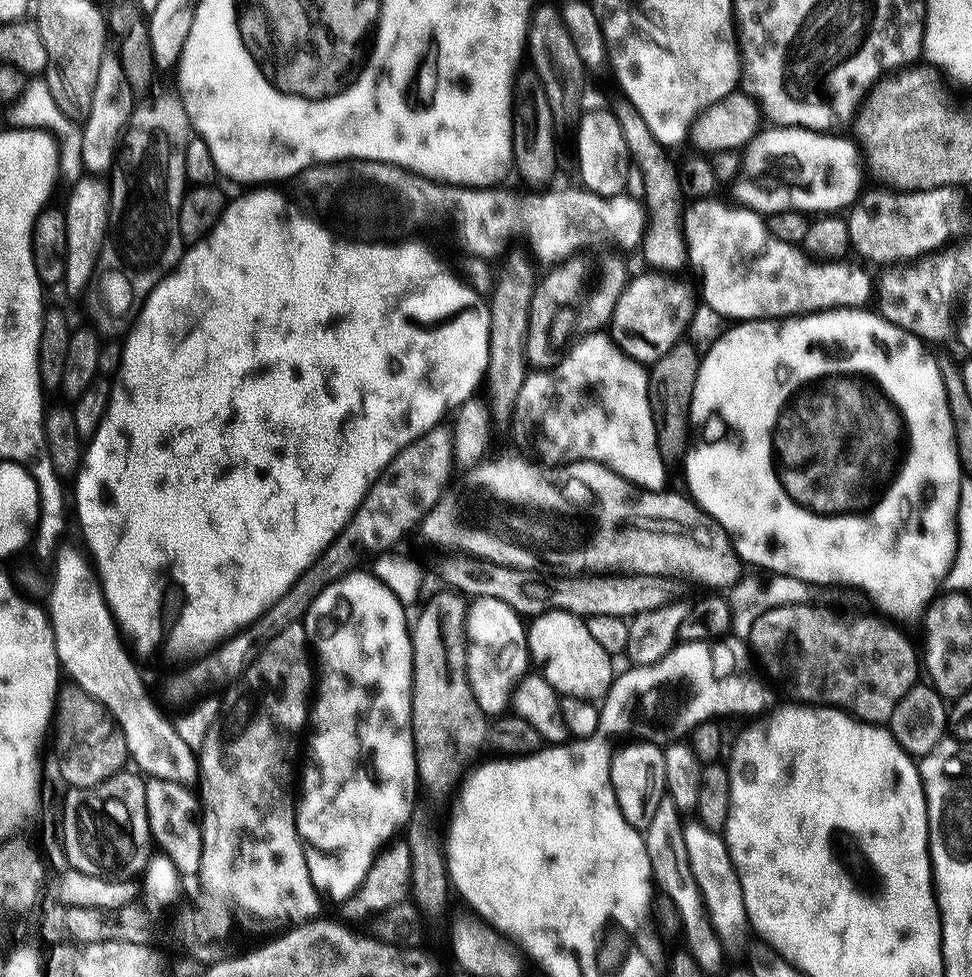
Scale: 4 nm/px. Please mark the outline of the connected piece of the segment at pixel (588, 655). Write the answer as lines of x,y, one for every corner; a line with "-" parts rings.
549,611
541,616
531,617
527,625
528,654
533,665
538,667
539,675
550,682
550,686
561,697
573,696
593,702
603,701
614,679
612,664
614,658
598,646
591,636
587,623
574,613

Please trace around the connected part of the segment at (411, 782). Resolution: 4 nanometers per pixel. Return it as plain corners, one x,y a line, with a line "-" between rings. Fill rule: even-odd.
357,570
348,573
338,582
326,586
318,598
314,598
314,606
304,615
308,623
308,632
312,632
312,640
316,640
316,648
320,648
320,656
328,660
328,668
324,668
324,688
320,691
320,704
316,708
316,740
312,740
312,764
308,764
308,784
304,784
304,808
298,808
300,813
300,832
312,840
316,851
306,855
306,866
321,897
332,900
351,901
362,886
374,858
393,839
396,831
403,829
408,823
414,807
412,795
418,788
416,773
416,747
412,737
412,634
409,617
404,617
405,605
400,603
381,580
376,579
371,571

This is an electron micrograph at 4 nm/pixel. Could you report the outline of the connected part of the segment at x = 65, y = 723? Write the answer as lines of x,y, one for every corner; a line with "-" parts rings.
75,686
67,688
63,691
54,718
55,726
57,724
56,752
60,755
60,776
68,788
93,788
106,782
106,778
129,763
126,738
118,735
112,717
98,701

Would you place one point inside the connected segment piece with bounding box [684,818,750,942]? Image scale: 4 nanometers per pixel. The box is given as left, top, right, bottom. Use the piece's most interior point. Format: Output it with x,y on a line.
714,872

